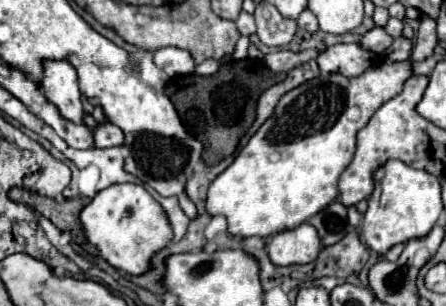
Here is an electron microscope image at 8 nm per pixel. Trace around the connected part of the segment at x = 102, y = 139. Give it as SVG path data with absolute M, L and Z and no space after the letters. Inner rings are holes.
M83 114L83 124L93 132L95 148L123 144L123 132L119 132L119 128L115 128L113 124L97 124L91 114Z

